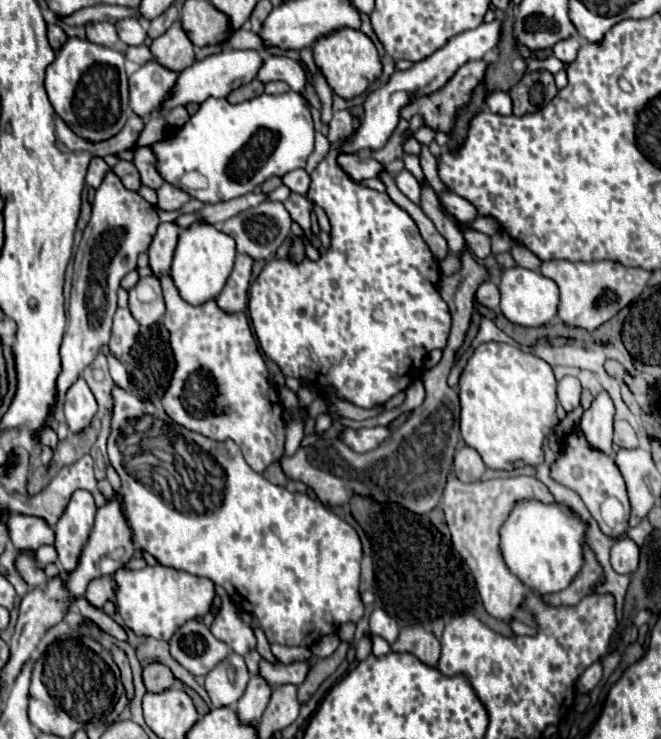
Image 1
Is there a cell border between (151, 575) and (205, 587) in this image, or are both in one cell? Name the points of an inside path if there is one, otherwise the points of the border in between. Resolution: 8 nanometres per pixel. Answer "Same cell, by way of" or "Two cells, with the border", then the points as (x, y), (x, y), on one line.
Same cell, by way of (171, 600)

